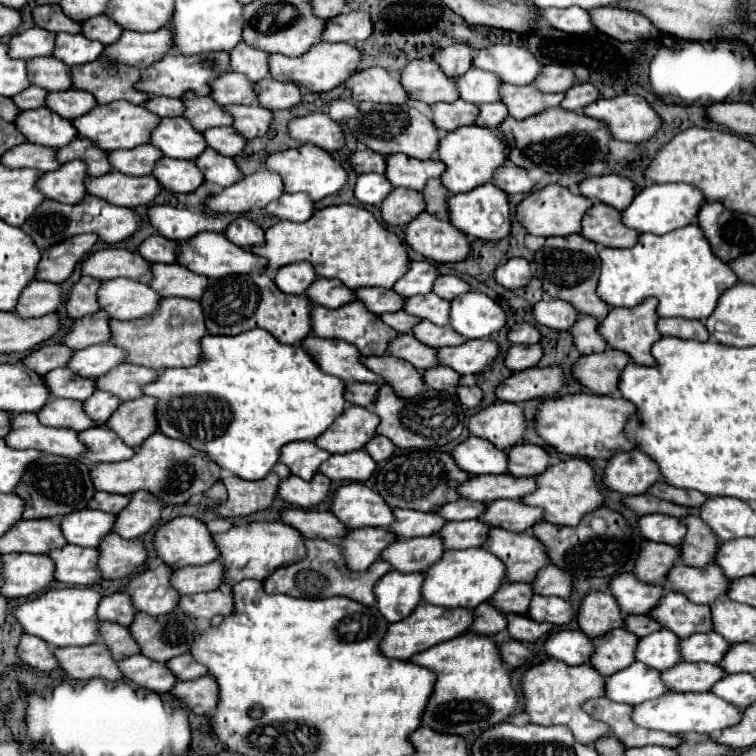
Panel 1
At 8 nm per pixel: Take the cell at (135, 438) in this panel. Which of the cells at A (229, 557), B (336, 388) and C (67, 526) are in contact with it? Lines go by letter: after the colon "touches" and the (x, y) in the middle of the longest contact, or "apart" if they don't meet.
A: apart
B: touches (154, 409)
C: apart

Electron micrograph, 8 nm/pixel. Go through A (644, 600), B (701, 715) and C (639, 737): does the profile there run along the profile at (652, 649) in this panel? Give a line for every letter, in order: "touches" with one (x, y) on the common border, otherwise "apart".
A: apart
B: apart
C: apart

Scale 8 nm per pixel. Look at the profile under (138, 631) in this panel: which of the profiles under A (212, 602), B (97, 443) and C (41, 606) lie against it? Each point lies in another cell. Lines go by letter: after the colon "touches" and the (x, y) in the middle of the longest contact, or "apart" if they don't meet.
A: touches (188, 615)
B: apart
C: apart

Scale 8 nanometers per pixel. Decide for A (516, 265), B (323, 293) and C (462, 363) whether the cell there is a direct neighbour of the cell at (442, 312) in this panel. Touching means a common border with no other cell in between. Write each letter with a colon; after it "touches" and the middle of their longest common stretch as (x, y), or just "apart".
A: apart
B: apart
C: apart

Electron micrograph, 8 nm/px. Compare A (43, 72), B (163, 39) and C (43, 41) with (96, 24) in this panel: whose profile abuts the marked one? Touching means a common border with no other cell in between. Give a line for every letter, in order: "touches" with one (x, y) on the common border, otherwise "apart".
A: apart
B: touches (116, 40)
C: apart

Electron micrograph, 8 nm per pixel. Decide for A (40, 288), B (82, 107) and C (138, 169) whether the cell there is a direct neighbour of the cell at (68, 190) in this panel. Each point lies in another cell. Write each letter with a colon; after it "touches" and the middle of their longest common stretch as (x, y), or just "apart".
A: apart
B: apart
C: apart

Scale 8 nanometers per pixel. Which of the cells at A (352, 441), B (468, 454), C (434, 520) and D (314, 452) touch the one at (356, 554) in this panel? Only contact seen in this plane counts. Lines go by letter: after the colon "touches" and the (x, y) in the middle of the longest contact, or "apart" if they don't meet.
A: apart
B: apart
C: touches (393, 532)
D: apart

